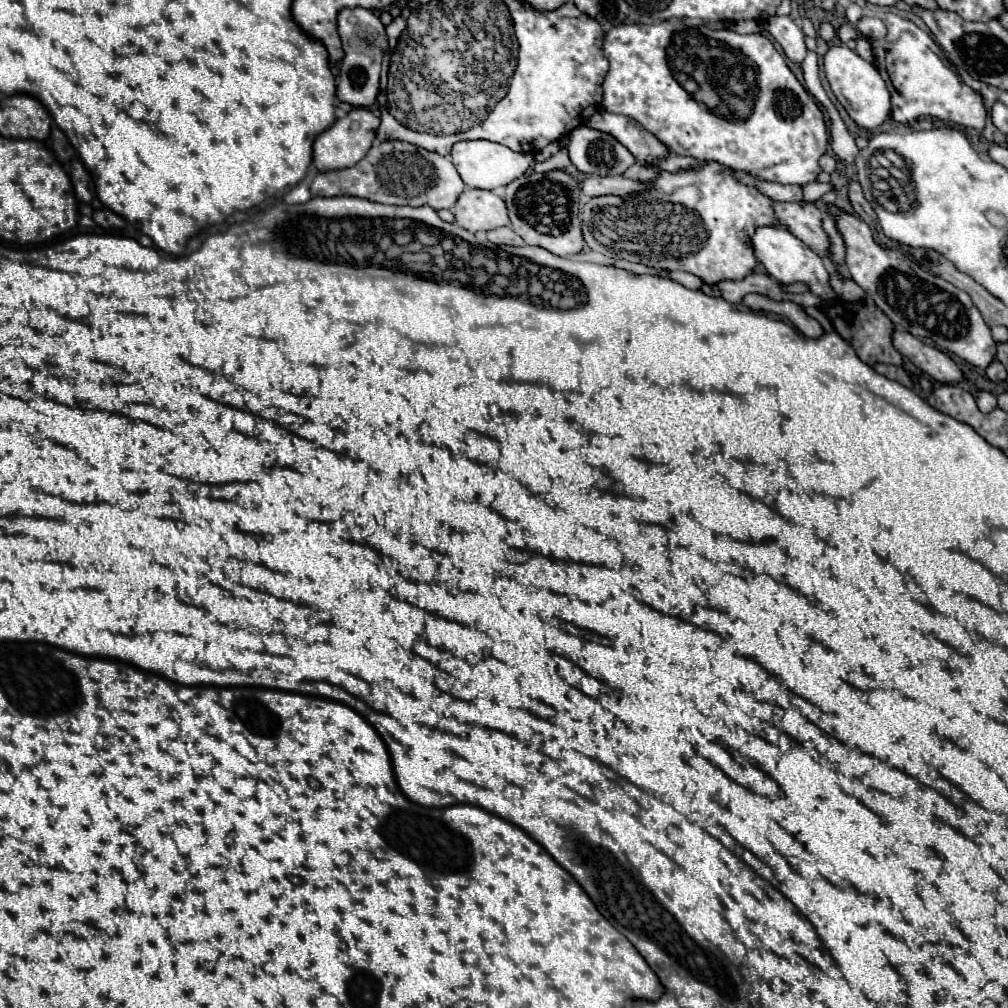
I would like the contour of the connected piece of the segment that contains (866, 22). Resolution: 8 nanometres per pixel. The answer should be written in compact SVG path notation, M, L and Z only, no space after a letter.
M862 18L858 24L856 24L858 32L862 32L864 36L868 36L870 40L878 40L878 38L884 38L886 36L886 26L880 18Z

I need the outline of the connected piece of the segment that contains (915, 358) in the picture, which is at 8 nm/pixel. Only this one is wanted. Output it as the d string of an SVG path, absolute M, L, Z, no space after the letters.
M904 330L894 332L894 346L936 382L958 384L960 378L964 378L960 366L946 352L922 344L920 340L916 340L912 334Z

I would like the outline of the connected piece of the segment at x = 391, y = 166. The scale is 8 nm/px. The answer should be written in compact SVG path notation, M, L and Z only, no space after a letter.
M380 142L354 166L344 170L316 172L310 184L312 196L360 196L382 204L408 204L408 206L432 206L434 210L452 208L466 184L458 176L450 158L422 150L408 142Z

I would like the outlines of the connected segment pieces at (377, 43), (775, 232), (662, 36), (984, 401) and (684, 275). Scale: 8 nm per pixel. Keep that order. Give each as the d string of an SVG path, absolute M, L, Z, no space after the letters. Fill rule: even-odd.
M342 8L338 14L338 32L342 38L344 58L338 74L336 96L352 106L372 106L378 96L382 56L388 48L388 38L382 20L366 8Z
M760 226L752 234L752 246L756 258L764 264L768 274L776 278L782 284L792 282L806 282L810 286L810 292L818 294L824 300L836 300L836 292L828 286L828 272L824 266L824 260L802 240L798 240L794 234L790 234L784 226Z
M680 18L656 22L650 26L648 24L620 24L620 26L614 26L606 34L604 54L610 60L610 70L604 80L604 102L602 102L604 110L614 112L614 114L626 114L626 116L634 118L648 132L652 132L660 142L664 142L672 152L684 154L684 156L694 156L700 160L714 160L714 162L720 162L728 168L750 172L762 180L770 180L770 182L778 182L778 184L794 184L800 188L814 182L818 178L818 174L822 172L818 160L830 144L830 130L824 122L824 114L822 114L818 102L814 100L814 96L798 82L798 78L788 68L784 56L774 48L774 44L764 34L738 34L736 30L730 30L730 28L722 28L722 30L700 28L700 26L690 26L690 24L686 24L686 20L680 20ZM728 82L732 82L732 84L734 82L748 82L748 96L746 96L746 86L744 86L744 90L740 90L738 86L724 90L724 88L728 88ZM746 102L754 102L754 108L748 116L746 116Z
M980 390L980 392L976 394L976 404L978 404L980 412L992 412L992 410L998 406L996 398L994 398L990 392L986 392L986 390Z
M670 272L670 278L676 280L676 282L680 282L682 286L686 286L686 288L690 288L690 290L700 290L702 284L704 284L698 276L688 274L688 272Z

